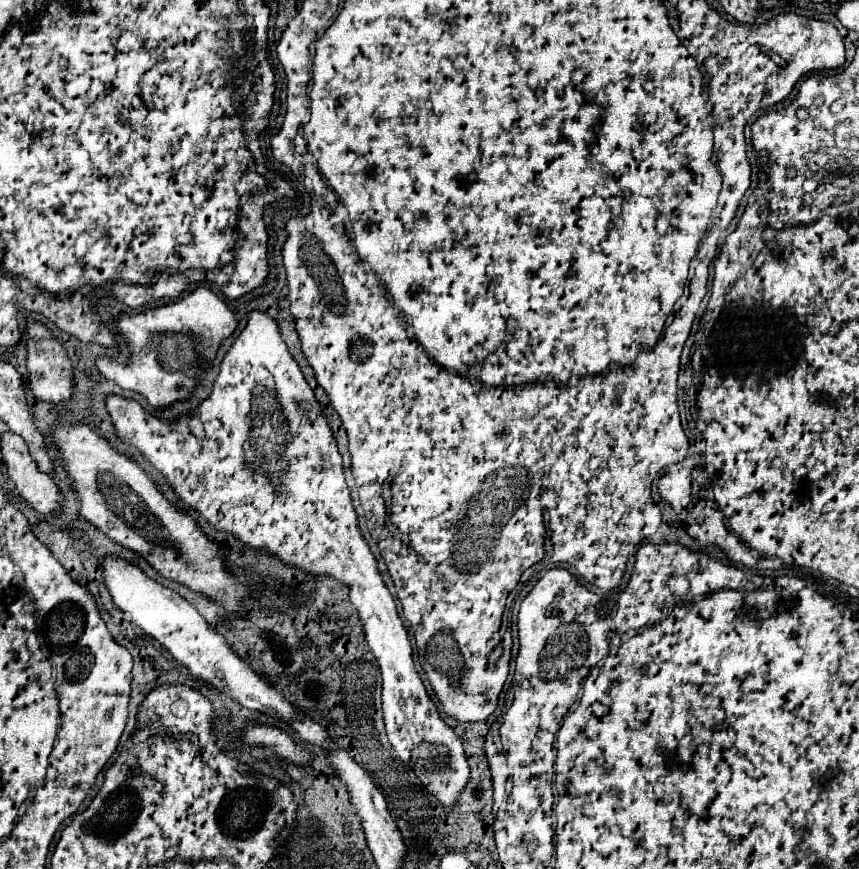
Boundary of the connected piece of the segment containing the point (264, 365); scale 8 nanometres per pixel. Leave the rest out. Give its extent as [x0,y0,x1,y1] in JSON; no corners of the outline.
[106,311,470,809]

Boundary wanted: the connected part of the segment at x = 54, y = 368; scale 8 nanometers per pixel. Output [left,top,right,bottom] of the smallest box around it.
[28,339,74,403]

